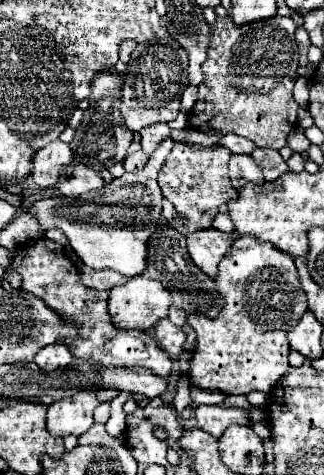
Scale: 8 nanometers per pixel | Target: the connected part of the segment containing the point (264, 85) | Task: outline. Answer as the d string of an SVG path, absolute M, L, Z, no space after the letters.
M272 16L248 26L236 26L232 18L218 18L212 26L212 42L208 48L208 58L202 64L204 80L198 86L198 100L192 108L194 118L188 116L188 126L202 132L234 132L252 140L260 148L280 150L286 146L286 136L296 124L298 104L292 98L292 88L298 78L298 46L294 40L296 24L290 16Z

